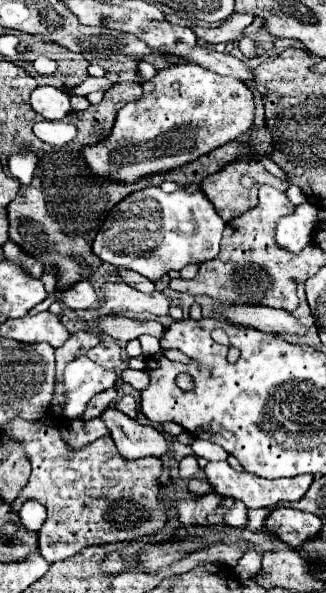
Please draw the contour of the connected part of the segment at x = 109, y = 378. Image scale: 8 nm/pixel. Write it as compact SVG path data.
M80 356L66 364L62 372L62 382L66 388L66 402L62 404L62 418L76 420L84 414L92 396L102 390L108 390L116 384L118 374L112 370L104 370L94 364L90 358Z

